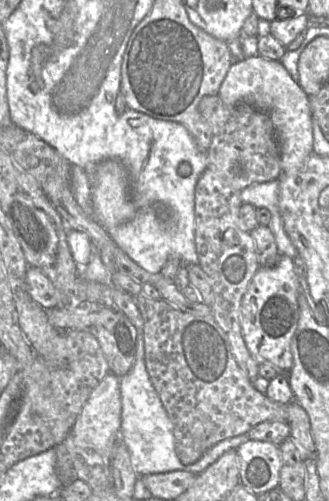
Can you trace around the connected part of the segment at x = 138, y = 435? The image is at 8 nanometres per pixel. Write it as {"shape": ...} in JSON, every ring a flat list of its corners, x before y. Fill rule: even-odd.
{"shape":[[137,318,131,322,135,325,138,334,136,358,131,370,120,377,119,387,122,407,120,438,128,448,132,467,139,477,176,470,185,470,198,475,225,452,236,450,242,443,249,440,248,434,222,440,208,449,195,463,183,465,175,451,173,424,146,370,144,360,143,319]]}

